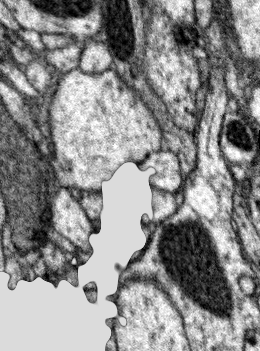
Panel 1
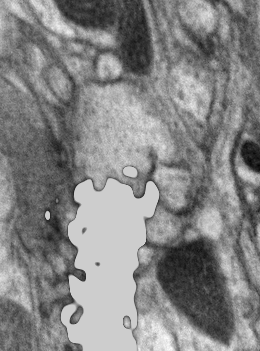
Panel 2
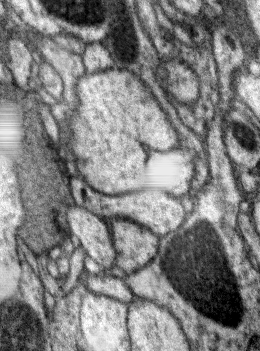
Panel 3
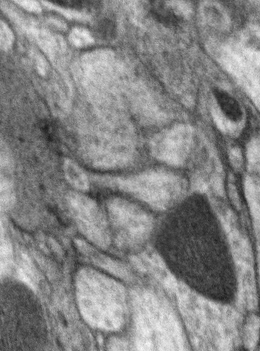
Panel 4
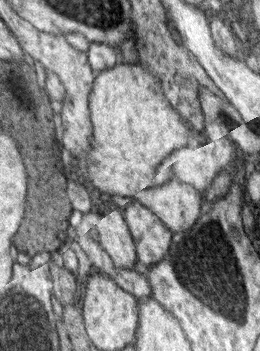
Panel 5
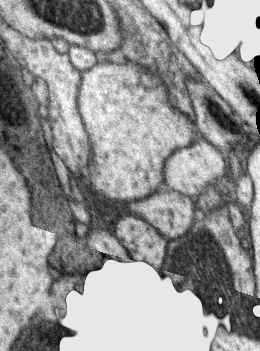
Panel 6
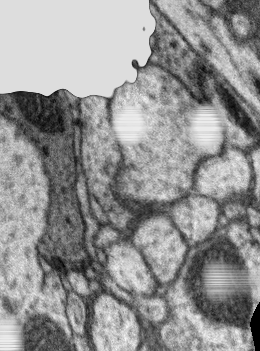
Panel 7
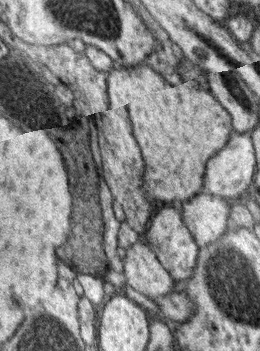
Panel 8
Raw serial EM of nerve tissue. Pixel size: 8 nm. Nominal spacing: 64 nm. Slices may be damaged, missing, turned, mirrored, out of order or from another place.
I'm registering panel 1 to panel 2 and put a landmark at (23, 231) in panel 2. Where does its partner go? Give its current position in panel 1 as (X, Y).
(19, 234)

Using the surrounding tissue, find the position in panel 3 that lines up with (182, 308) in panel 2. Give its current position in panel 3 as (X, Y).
(185, 293)

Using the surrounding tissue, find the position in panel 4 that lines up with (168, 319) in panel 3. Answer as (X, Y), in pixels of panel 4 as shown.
(162, 296)

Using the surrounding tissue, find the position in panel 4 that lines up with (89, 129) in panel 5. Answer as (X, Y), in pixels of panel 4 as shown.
(83, 103)

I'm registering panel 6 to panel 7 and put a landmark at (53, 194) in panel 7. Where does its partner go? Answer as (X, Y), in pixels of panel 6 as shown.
(41, 197)

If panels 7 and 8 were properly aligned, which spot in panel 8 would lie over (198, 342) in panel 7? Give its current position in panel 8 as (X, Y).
(213, 340)

